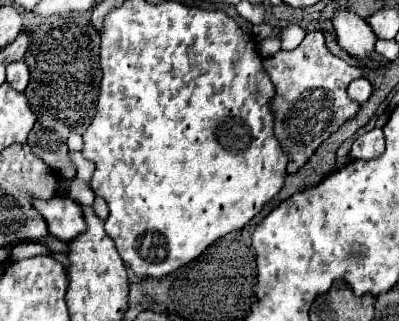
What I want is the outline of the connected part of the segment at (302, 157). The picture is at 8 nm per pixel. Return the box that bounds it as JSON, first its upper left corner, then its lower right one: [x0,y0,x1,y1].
[262,29,362,173]

